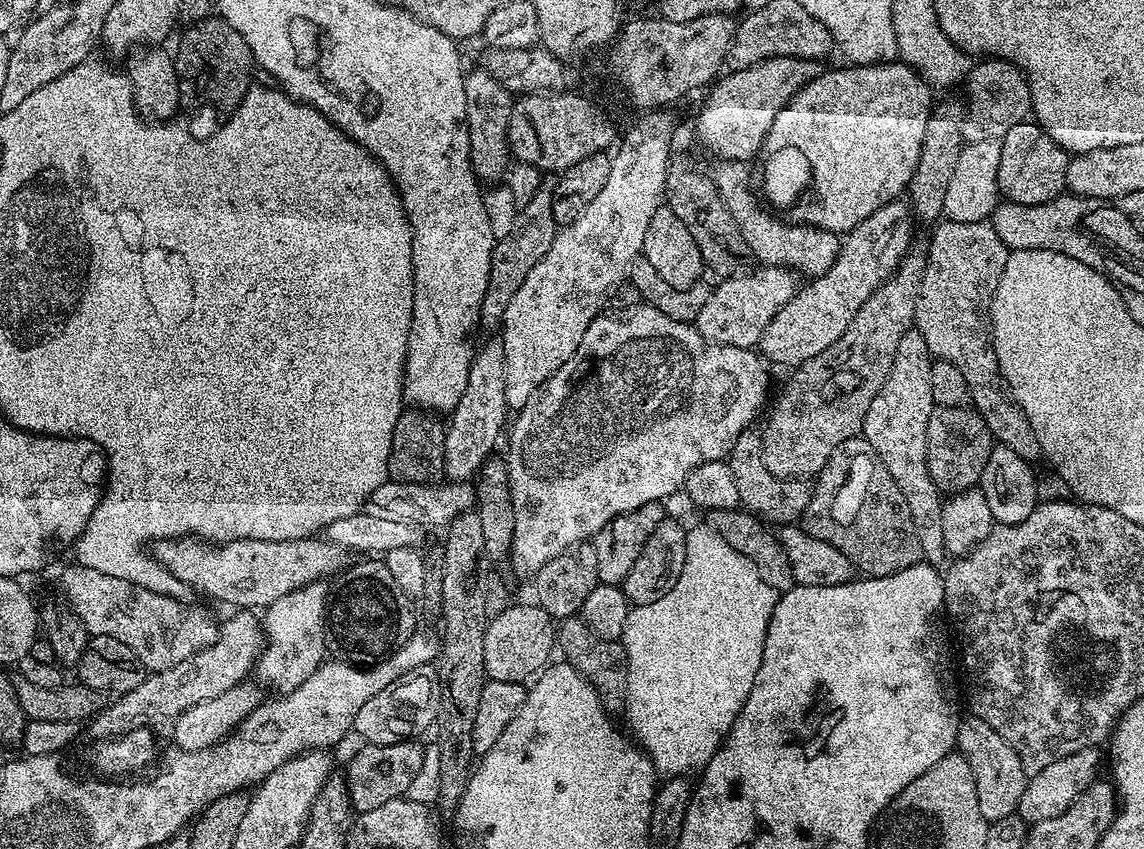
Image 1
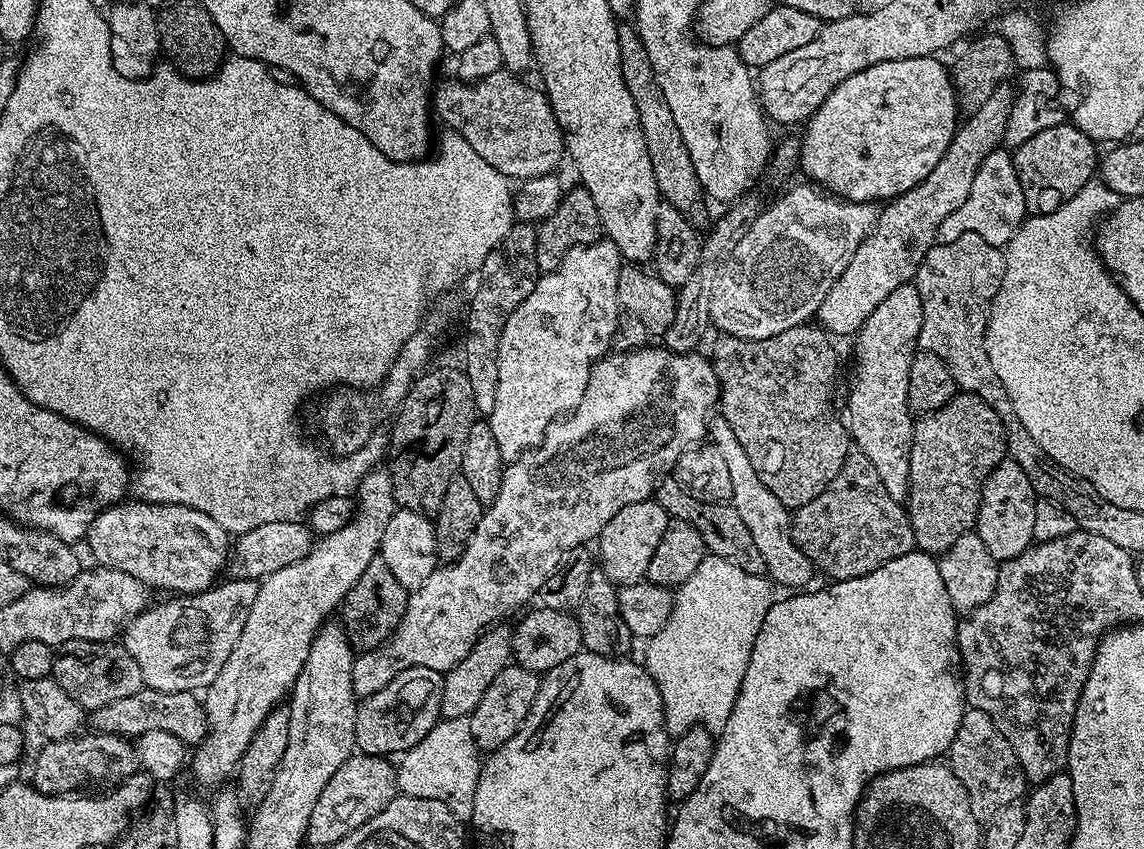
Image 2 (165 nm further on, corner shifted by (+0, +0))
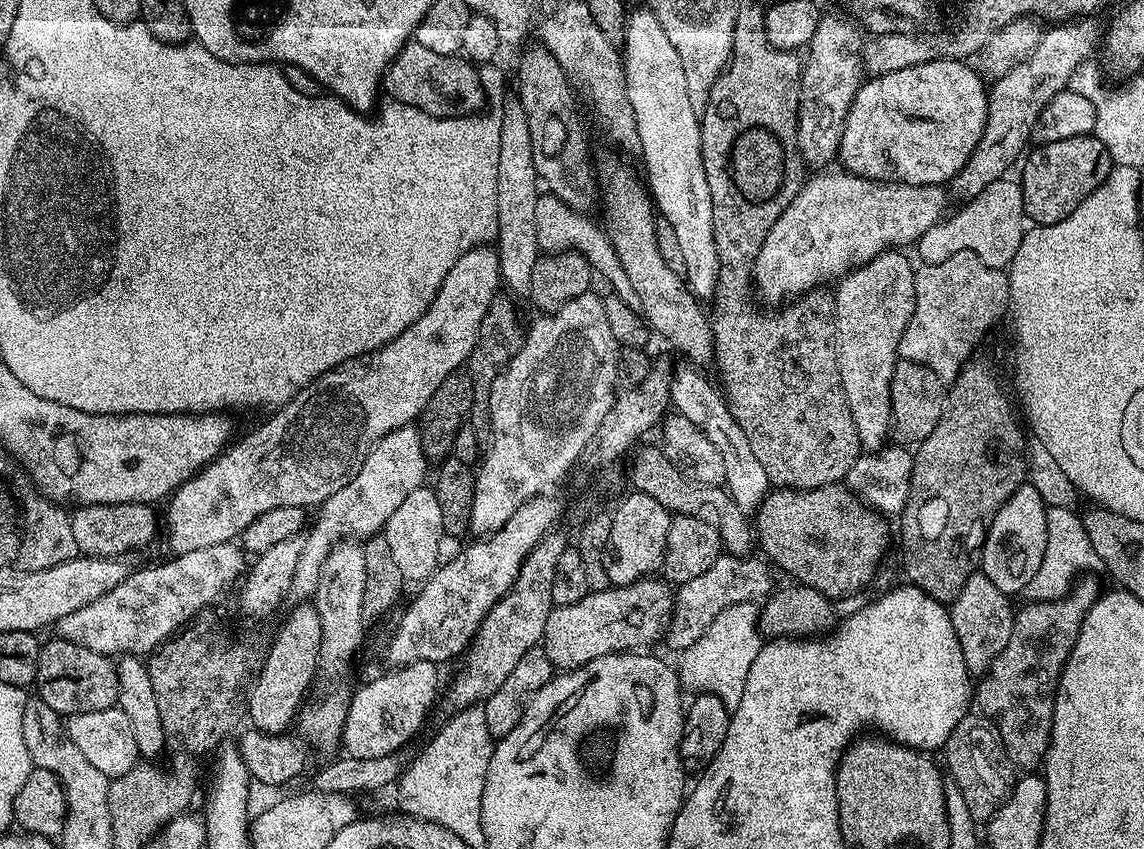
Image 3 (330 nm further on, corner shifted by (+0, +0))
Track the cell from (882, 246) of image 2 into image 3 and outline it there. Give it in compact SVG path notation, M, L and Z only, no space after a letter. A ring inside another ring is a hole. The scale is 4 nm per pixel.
M1077 18L1071 22L1060 22L1043 33L1038 46L1010 74L991 81L988 88L988 113L982 138L970 154L966 166L950 181L953 188L963 198L977 196L990 182L1005 179L1008 167L1025 155L1032 140L1032 130L1036 119L1045 106L1068 87L1068 79L1079 64L1085 63L1092 51L1102 44L1102 24L1096 18Z

